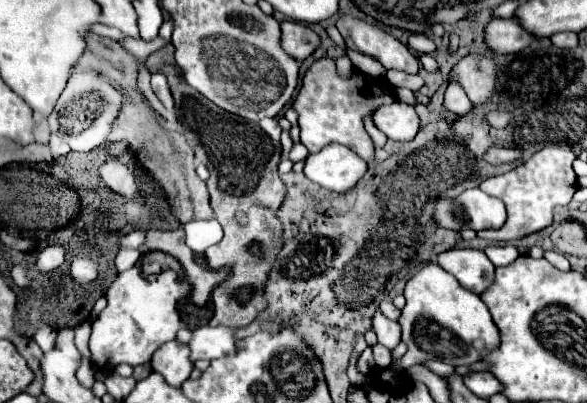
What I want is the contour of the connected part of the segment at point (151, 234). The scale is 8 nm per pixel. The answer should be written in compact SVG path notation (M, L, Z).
M183 227L177 231L145 231L145 247L149 251L163 251L167 255L173 255L183 265L193 261L193 251L185 243Z

